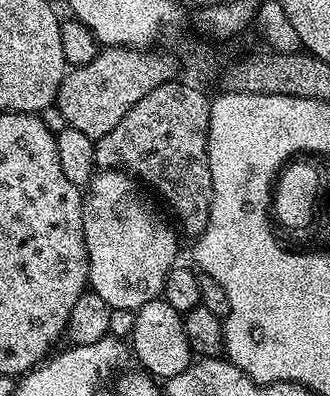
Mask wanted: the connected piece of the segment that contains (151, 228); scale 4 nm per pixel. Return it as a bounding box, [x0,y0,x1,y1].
[83,169,178,311]

